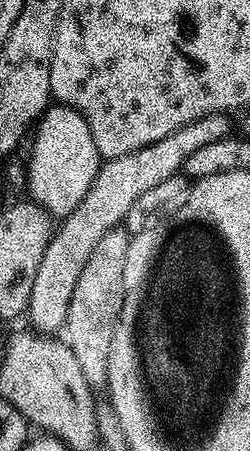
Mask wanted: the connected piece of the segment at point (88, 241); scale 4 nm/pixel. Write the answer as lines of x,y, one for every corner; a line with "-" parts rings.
226,114
206,115
173,133
169,133
169,137
161,137
161,141
151,143
145,149
125,153
125,157
106,160
100,166
97,177
93,177
93,185
89,185
89,193
85,193
81,205
77,205
77,209
73,209
73,213
69,213
60,222
63,224
60,227
58,224
54,228
49,245
45,249
45,257
41,257
41,265
37,268
37,277
33,280
33,293
29,297
29,305
25,312
26,318
31,318
30,326
32,328
38,328
42,334
50,336
62,332
63,322
69,313
69,297
73,297
73,288
77,285
77,277
81,277
81,269
85,269
85,261
89,261
89,253
93,253
93,245
97,245
97,241
101,241
101,237
105,237
105,233
109,233
126,220
129,209
133,209
133,201
137,201
137,197
141,197
141,193
146,193
148,189
154,189
161,181
180,174
186,159
196,149
201,149
204,145
211,144
212,141
228,138
232,134
233,123
227,119
230,118

